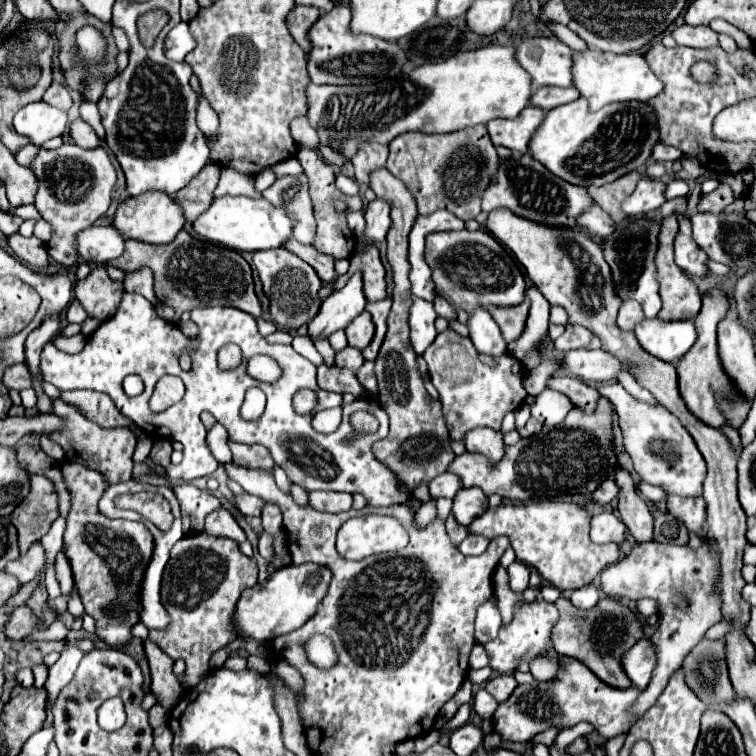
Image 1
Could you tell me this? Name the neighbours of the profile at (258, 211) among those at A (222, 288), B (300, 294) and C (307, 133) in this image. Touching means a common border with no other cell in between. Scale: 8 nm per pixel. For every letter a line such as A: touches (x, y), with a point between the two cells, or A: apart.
A: touches (215, 243)
B: touches (267, 249)
C: apart

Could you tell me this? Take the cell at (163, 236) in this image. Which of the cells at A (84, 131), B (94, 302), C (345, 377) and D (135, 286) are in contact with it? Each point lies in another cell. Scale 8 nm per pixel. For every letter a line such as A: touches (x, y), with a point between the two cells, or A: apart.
A: apart
B: apart
C: apart
D: apart

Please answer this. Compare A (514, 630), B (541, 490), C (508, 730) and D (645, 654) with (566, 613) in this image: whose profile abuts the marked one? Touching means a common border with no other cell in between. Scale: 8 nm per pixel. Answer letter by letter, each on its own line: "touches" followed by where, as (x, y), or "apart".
A: touches (553, 624)
B: apart
C: touches (593, 673)
D: touches (620, 662)

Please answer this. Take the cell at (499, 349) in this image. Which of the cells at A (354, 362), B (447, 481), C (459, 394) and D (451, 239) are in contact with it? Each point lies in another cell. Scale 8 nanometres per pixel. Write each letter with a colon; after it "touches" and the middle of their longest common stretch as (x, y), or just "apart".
A: apart
B: apart
C: touches (474, 346)
D: touches (477, 309)

